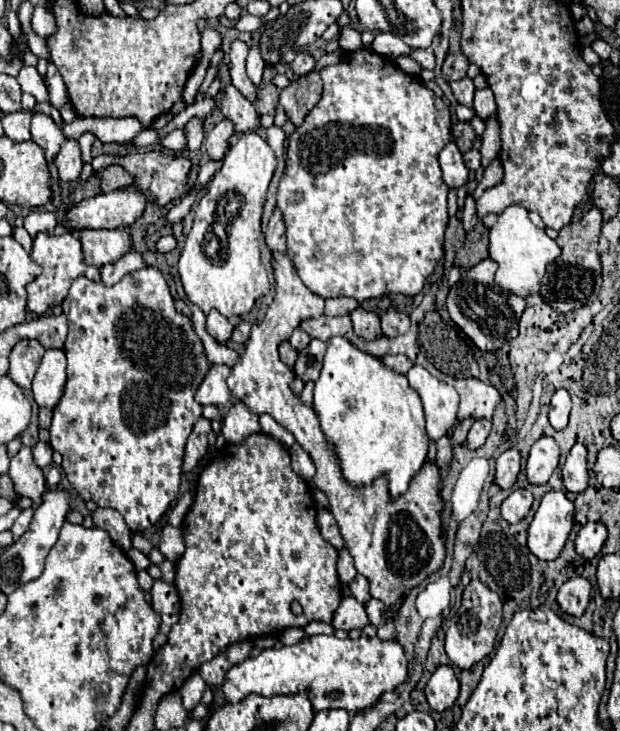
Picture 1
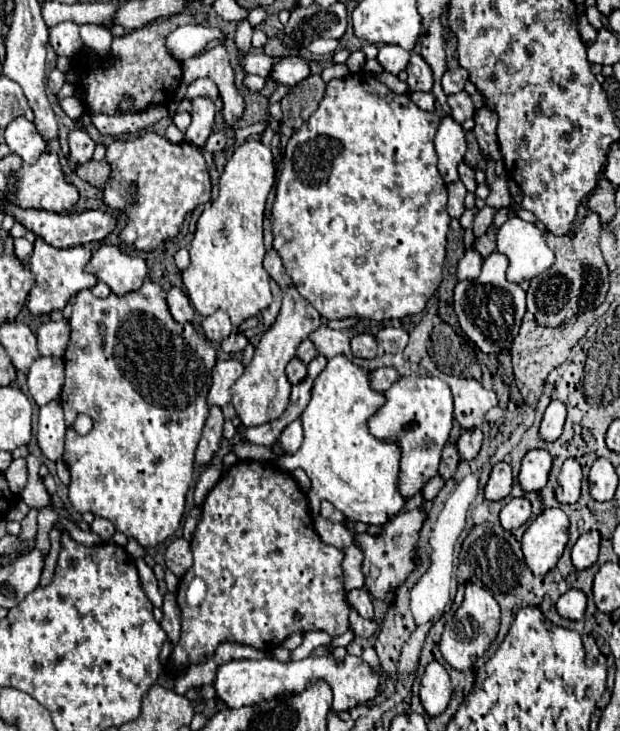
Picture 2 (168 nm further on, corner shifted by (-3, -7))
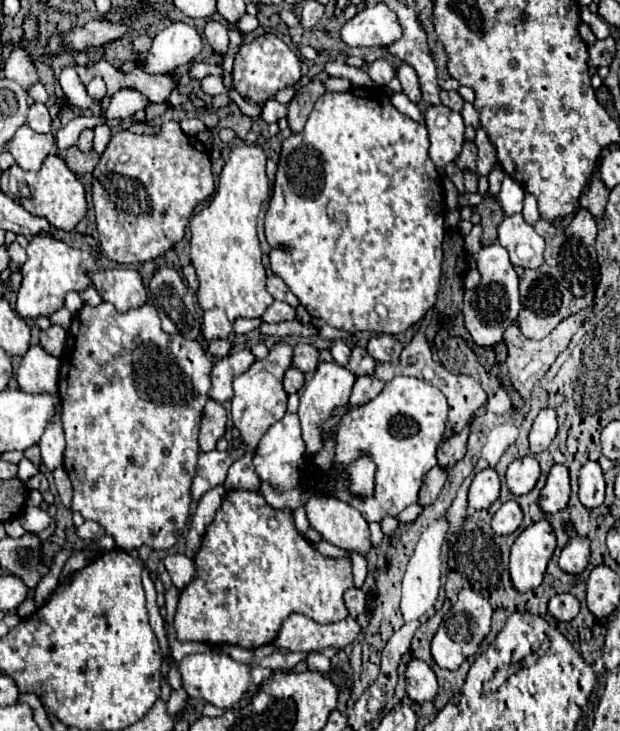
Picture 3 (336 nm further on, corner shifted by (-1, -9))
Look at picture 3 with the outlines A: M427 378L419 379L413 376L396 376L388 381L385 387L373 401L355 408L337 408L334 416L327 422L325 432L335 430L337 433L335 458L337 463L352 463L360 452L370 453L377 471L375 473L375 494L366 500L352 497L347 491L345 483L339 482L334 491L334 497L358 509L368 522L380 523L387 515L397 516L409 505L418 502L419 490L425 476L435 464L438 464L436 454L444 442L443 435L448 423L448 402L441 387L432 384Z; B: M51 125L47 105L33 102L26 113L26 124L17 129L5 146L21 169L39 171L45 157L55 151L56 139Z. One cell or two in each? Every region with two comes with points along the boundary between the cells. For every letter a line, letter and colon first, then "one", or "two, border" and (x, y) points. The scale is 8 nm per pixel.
A: one
B: two, border (26, 123), (39, 133), (50, 132)

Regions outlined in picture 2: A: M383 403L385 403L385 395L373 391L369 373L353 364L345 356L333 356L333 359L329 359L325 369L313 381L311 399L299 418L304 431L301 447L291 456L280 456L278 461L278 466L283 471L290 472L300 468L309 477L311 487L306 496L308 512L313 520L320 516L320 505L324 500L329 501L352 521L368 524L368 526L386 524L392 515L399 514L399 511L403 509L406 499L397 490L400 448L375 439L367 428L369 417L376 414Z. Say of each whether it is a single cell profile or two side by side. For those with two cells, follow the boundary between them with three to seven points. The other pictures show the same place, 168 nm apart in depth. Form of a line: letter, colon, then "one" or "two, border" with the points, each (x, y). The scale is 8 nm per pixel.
A: one

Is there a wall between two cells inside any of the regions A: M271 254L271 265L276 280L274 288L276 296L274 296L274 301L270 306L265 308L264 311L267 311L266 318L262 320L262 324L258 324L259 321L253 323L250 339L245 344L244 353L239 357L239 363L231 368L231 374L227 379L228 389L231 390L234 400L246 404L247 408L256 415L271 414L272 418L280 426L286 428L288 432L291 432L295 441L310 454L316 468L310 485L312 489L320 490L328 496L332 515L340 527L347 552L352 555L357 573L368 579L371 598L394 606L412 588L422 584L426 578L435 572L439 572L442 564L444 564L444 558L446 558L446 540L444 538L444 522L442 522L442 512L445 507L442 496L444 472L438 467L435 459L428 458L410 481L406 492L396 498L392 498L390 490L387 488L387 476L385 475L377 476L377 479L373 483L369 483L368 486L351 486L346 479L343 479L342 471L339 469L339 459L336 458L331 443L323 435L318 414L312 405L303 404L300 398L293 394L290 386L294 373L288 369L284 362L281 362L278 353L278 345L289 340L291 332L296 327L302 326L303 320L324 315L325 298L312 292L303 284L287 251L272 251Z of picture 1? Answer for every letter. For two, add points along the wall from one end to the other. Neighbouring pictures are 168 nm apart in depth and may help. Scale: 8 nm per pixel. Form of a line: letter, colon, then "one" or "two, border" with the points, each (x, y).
A: one

